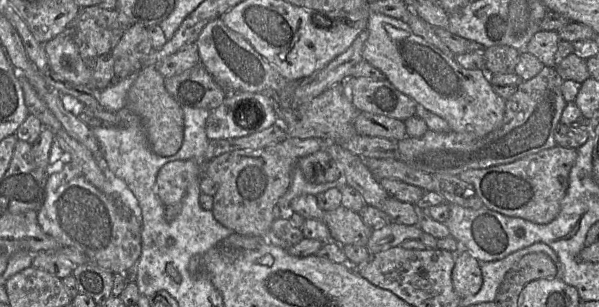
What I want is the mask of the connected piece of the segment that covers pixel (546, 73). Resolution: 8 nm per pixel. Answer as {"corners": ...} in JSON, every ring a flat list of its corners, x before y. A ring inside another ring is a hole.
{"corners":[[544,66,532,79,523,81,517,91,505,101,505,113,496,129,484,136,469,132,435,132,427,130,420,138,406,136,397,142,399,160,419,171,434,174,458,176,469,169,484,169,492,166,509,164,526,156,556,145,554,132,560,123,562,112,567,104,562,94,563,79,552,67]]}

